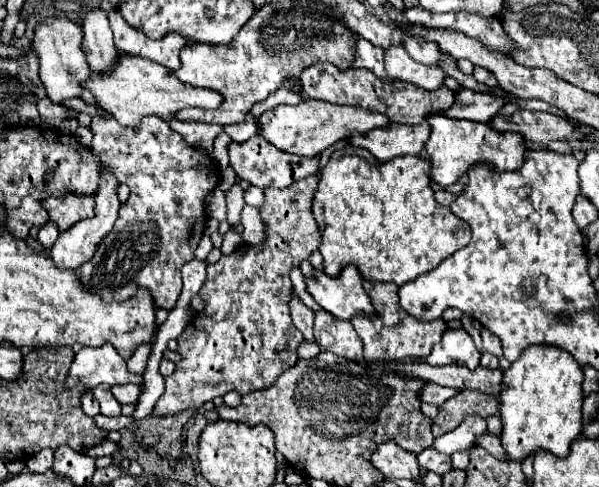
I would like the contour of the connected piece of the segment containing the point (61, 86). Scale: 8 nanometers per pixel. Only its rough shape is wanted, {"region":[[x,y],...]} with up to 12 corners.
{"region":[[64,17],[34,27],[32,51],[54,103],[88,79],[80,27]]}

